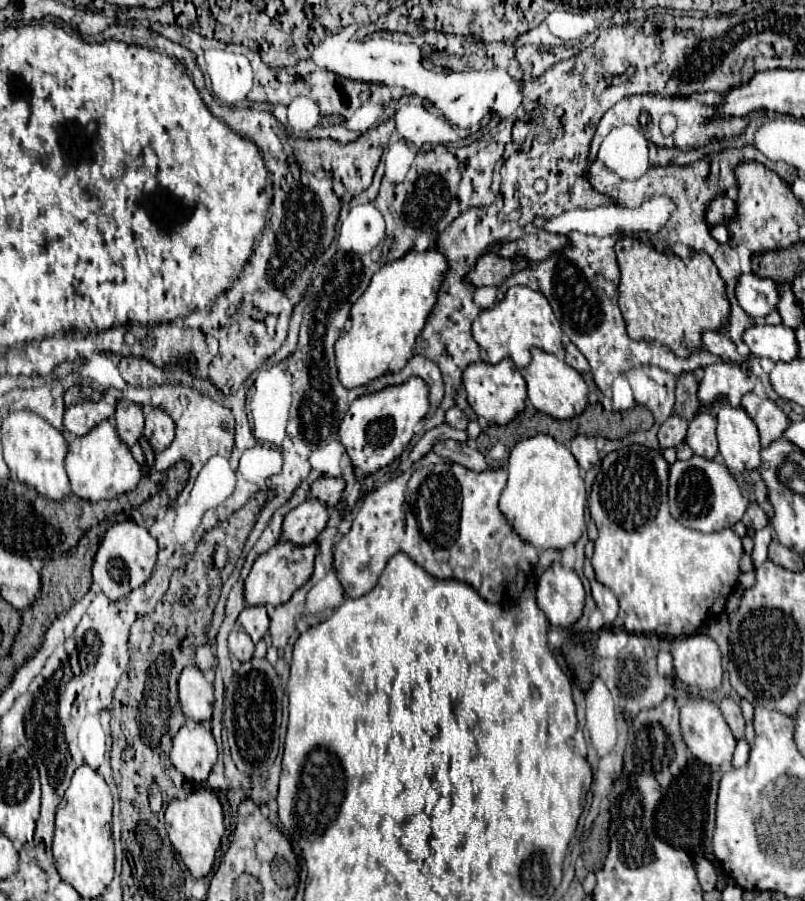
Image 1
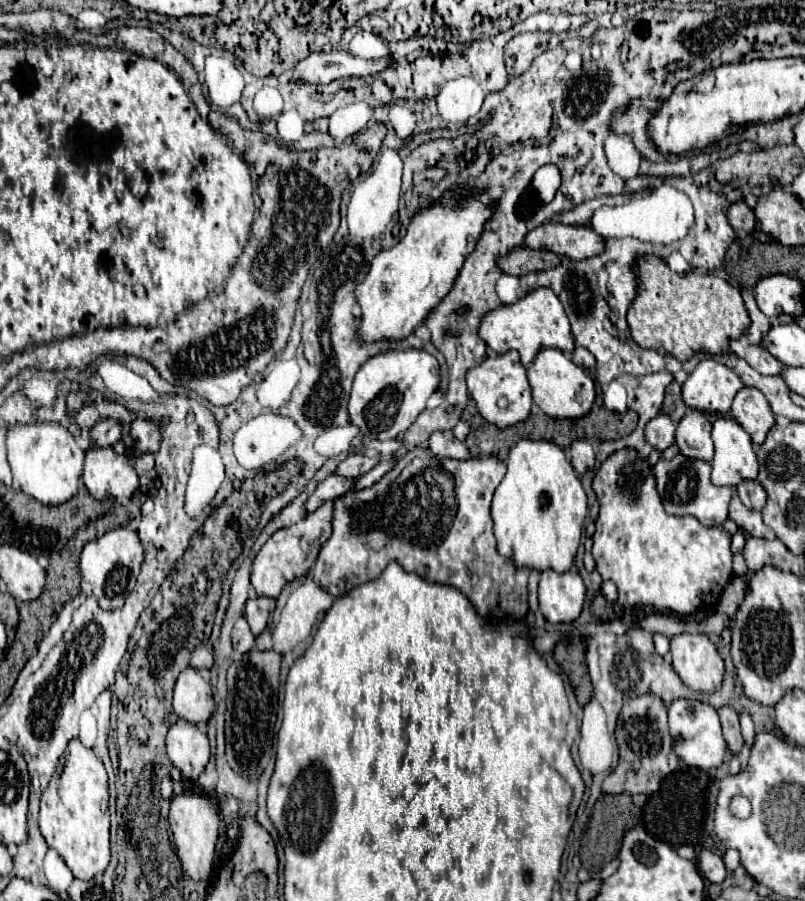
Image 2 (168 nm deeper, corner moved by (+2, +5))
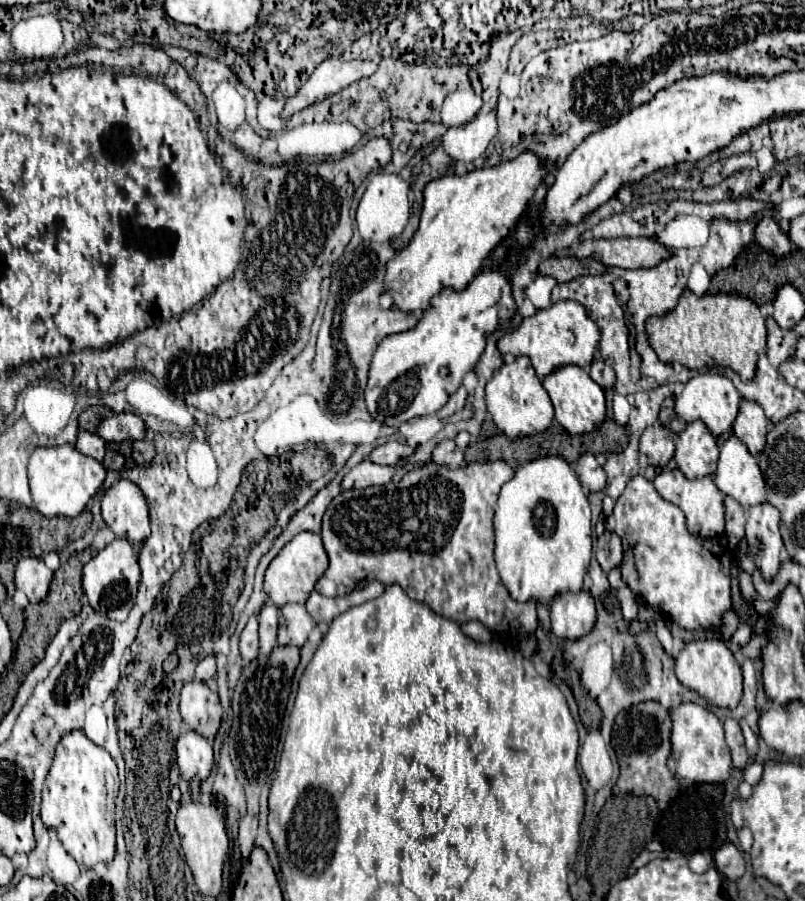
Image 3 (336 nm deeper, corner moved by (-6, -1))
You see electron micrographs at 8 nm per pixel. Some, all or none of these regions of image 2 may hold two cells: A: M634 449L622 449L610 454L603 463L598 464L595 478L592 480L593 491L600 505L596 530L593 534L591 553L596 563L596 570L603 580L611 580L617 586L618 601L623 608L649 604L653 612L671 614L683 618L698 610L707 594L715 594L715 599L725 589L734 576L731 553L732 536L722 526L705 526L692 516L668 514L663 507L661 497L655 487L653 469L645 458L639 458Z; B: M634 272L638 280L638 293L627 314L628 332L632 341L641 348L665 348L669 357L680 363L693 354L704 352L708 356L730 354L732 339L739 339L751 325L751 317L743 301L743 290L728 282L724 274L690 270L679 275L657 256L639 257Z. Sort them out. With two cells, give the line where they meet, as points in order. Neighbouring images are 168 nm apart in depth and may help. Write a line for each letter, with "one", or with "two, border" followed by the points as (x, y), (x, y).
A: one
B: one

